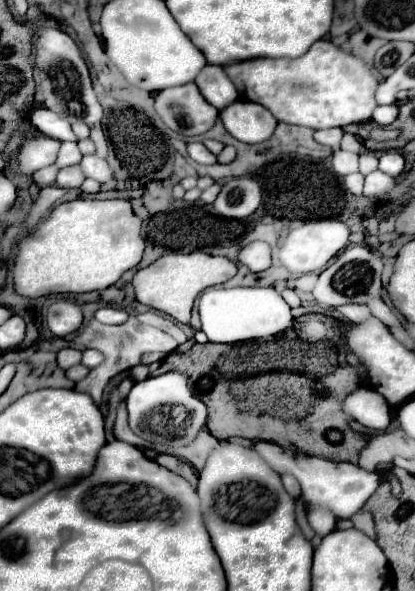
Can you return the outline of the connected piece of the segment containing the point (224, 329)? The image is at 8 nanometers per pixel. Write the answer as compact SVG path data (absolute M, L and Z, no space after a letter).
M207 288L199 298L199 316L201 330L207 334L209 342L223 344L275 336L285 332L293 322L291 308L275 288Z

